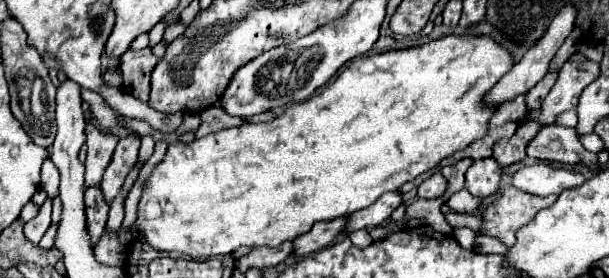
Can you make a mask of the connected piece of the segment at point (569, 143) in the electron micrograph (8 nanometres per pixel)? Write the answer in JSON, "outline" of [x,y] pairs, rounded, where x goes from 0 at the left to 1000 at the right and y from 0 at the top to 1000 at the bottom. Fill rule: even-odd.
{"outline":[[[900,450],[867,522],[867,565],[887,579],[920,579],[920,586],[952,586],[962,536],[956,529],[943,464]]]}

